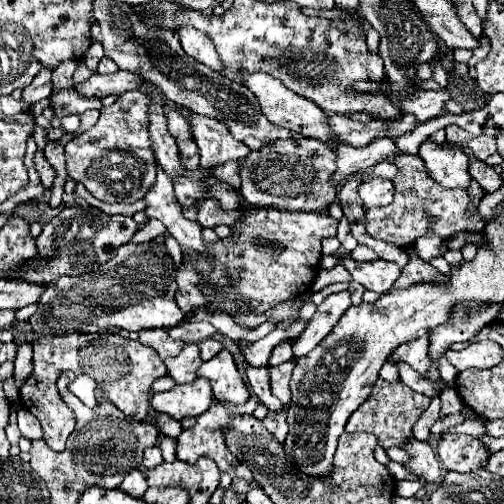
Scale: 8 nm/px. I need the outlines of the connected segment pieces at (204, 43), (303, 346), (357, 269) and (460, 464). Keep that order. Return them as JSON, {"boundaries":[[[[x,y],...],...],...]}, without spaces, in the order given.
{"boundaries":[[[[180,27],[178,37],[180,37],[180,43],[182,43],[182,49],[190,57],[194,57],[196,61],[212,67],[214,71],[222,71],[216,45],[212,43],[212,39],[204,31],[200,31],[196,27]]],[[[316,311],[314,317],[308,321],[306,329],[294,339],[292,349],[294,349],[294,357],[306,357],[330,331],[332,327],[338,323],[340,315],[328,315],[328,311]]],[[[338,257],[338,263],[348,269],[352,281],[362,283],[366,289],[376,293],[388,293],[402,271],[396,263],[384,259],[376,259],[372,263],[358,263],[352,257]]],[[[444,435],[438,443],[438,457],[448,471],[468,473],[480,469],[480,463],[488,459],[488,451],[478,439],[468,435]]]]}

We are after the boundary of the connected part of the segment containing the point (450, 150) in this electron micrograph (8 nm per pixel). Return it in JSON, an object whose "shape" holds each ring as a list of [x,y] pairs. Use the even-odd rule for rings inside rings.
{"shape":[[[424,139],[418,155],[426,163],[432,179],[436,179],[442,187],[468,187],[468,157],[460,147]]]}

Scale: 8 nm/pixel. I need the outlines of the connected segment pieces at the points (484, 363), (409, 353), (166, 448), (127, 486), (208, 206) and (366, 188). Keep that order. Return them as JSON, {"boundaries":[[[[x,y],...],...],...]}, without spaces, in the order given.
{"boundaries":[[[[480,341],[480,343],[470,343],[470,347],[462,351],[448,351],[446,359],[458,369],[484,369],[484,367],[494,367],[502,359],[502,351],[496,343],[492,341]]],[[[422,335],[420,339],[414,339],[412,343],[402,343],[392,355],[390,359],[394,365],[398,361],[404,361],[408,363],[414,371],[418,371],[420,375],[424,375],[424,371],[428,369],[428,335]]],[[[162,437],[158,447],[162,449],[162,457],[164,461],[174,461],[176,459],[176,439],[172,437]]],[[[138,469],[130,471],[130,473],[124,477],[124,481],[122,481],[120,489],[122,489],[122,491],[126,491],[128,495],[142,497],[142,495],[146,493],[146,489],[148,489],[148,483],[146,483],[144,473],[142,473],[142,471],[138,471]]],[[[206,197],[200,199],[198,203],[198,223],[202,227],[214,227],[214,225],[228,225],[232,227],[232,223],[242,215],[242,207],[236,211],[220,211],[216,199]]],[[[370,175],[360,185],[360,197],[362,197],[362,203],[366,209],[388,205],[394,199],[394,183],[392,183],[392,179]]]]}

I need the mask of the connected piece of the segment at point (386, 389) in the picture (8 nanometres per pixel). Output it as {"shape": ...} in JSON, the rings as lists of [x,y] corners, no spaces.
{"shape":[[[378,379],[374,389],[372,389],[372,395],[350,415],[350,419],[346,423],[346,431],[348,433],[362,433],[362,431],[364,433],[374,433],[380,439],[380,445],[384,449],[406,447],[412,439],[414,423],[428,409],[428,405],[430,405],[430,399],[426,395],[410,389],[402,381],[388,383],[384,379]]]}

